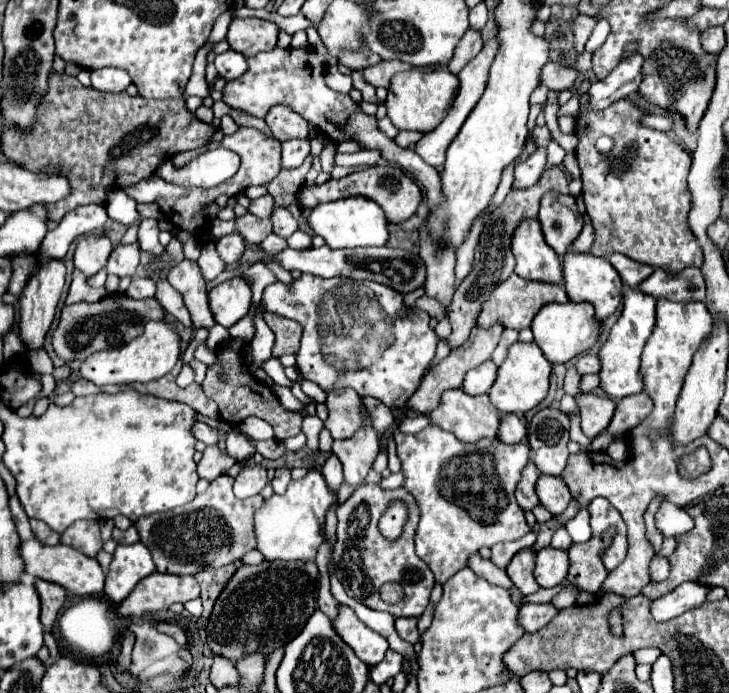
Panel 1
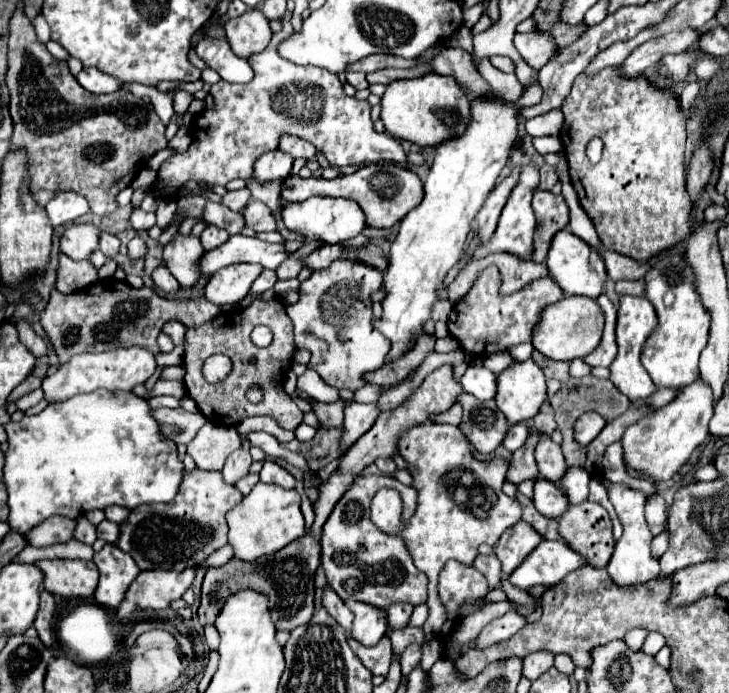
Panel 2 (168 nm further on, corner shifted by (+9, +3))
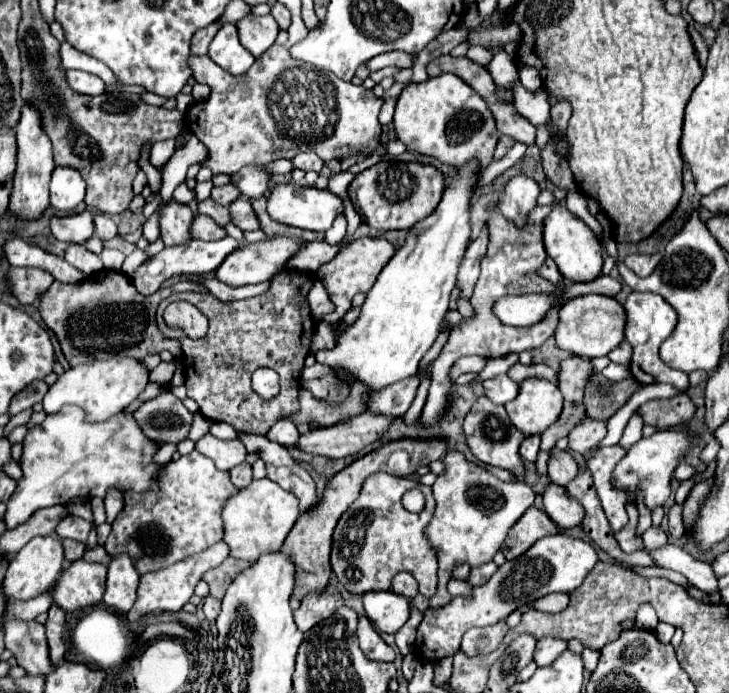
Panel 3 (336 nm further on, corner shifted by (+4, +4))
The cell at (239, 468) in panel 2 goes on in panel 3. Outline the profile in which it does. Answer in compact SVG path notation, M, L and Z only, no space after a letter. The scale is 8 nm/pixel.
M204 434L196 442L194 450L214 460L220 470L230 470L232 466L242 464L246 458L246 448L240 440L218 440L212 434Z

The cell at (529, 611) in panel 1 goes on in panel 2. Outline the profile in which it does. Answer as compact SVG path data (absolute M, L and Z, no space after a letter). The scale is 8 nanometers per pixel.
M509 611L503 617L493 619L487 627L483 627L483 631L477 637L477 649L507 641L511 635L515 635L517 631L521 631L527 625L527 619L523 615L519 615L517 611Z

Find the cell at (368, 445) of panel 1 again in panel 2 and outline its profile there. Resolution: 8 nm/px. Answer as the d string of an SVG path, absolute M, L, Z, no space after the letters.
M347 403L345 405L345 419L343 419L343 435L339 439L339 449L345 453L365 431L369 431L379 415L375 403Z

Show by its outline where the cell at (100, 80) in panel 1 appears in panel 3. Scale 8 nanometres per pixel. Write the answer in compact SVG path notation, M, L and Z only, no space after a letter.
M66 70L66 80L70 84L70 88L78 94L86 94L86 96L98 96L104 92L104 82L90 74L90 72L82 72L82 70Z

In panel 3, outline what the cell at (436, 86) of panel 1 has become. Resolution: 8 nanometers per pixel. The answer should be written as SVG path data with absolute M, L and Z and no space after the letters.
M440 74L404 88L396 104L394 128L406 148L432 156L454 168L470 160L478 160L480 170L486 168L492 162L494 148L498 144L496 120L488 104L454 74Z

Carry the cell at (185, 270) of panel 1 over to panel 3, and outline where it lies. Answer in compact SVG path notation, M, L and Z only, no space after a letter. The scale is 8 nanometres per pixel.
M174 198L164 204L160 210L160 236L166 246L184 244L190 240L188 228L194 214L190 212L188 204L180 204Z

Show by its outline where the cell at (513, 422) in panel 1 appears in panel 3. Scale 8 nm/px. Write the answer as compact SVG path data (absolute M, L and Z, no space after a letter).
M528 436L520 446L520 454L528 462L536 462L538 450L540 450L540 436Z

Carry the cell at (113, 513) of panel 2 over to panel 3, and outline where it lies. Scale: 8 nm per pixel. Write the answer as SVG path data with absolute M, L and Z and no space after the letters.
M106 496L104 504L106 504L106 521L112 524L114 518L118 516L118 512L124 508L124 498L122 496Z

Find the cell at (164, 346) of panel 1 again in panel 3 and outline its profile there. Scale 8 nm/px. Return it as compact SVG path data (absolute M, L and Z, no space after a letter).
M114 356L110 360L94 360L88 364L68 368L58 378L58 382L54 386L50 386L42 404L44 404L46 414L60 412L60 408L64 404L82 406L86 420L106 422L110 416L116 416L128 404L132 404L138 398L138 394L146 388L146 384L148 384L148 370L138 360Z

